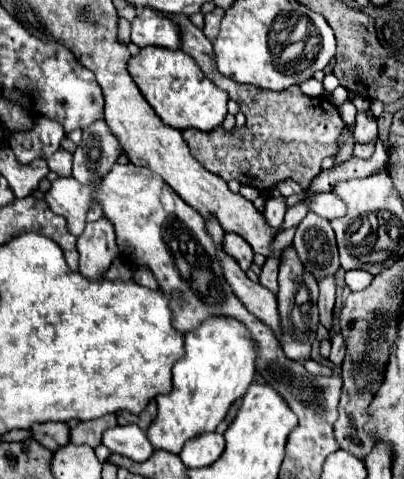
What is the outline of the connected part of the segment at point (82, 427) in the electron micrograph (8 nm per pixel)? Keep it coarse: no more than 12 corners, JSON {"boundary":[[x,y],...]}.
{"boundary":[[115,416],[79,422],[71,442],[95,448],[99,432],[113,428]]}

